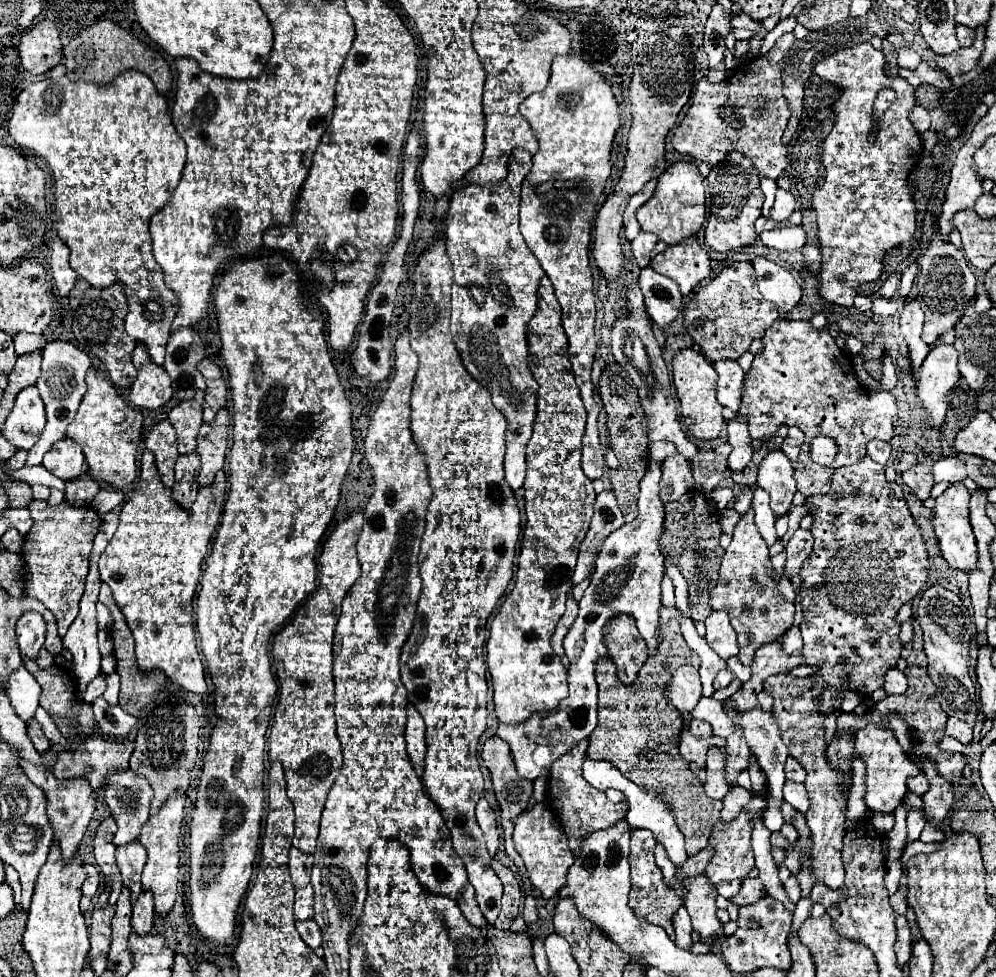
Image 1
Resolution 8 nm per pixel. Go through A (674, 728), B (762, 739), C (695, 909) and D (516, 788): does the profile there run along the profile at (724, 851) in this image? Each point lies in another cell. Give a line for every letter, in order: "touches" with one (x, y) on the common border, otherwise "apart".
A: touches (711, 832)
B: touches (765, 808)
C: touches (709, 878)
D: apart

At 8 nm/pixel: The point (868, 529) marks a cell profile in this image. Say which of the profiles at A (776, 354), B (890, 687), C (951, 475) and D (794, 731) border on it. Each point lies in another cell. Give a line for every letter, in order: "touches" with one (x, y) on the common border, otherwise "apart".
A: touches (831, 477)
B: touches (885, 673)
C: apart
D: touches (822, 693)

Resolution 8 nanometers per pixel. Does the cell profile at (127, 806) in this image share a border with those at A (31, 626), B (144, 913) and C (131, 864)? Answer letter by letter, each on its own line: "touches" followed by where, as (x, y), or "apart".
A: apart
B: apart
C: touches (127, 843)

